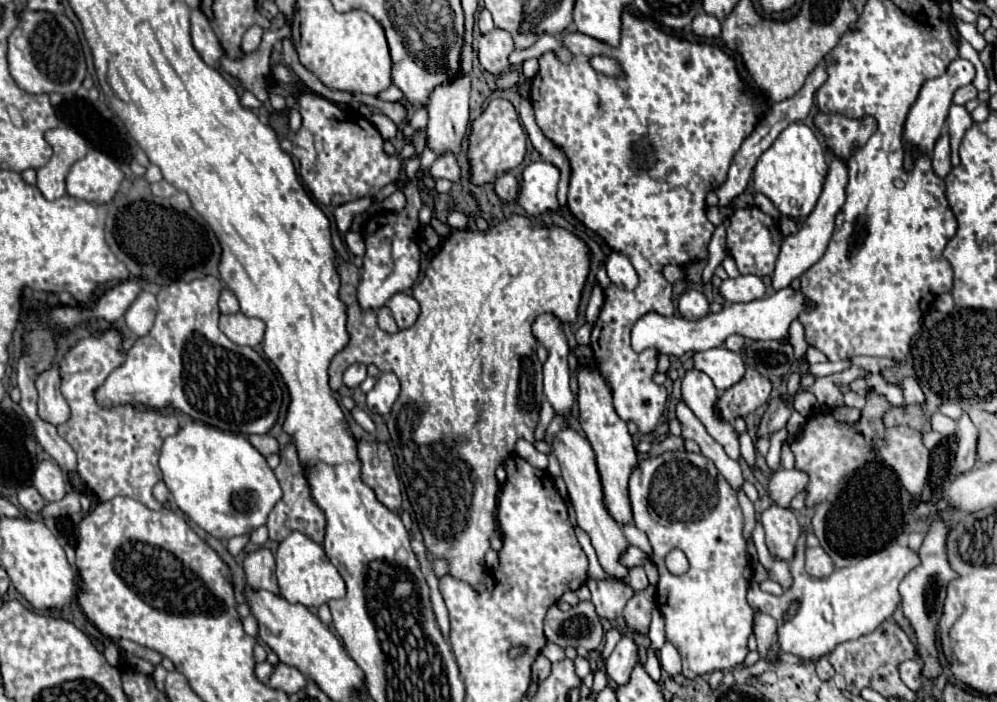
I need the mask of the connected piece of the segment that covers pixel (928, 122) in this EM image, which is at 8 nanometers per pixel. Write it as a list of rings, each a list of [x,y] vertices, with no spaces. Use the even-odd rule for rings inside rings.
[[[955,59],[949,63],[947,71],[941,75],[941,77],[935,77],[935,79],[927,79],[919,91],[919,97],[917,101],[913,103],[909,115],[907,115],[907,121],[905,121],[905,129],[903,129],[903,141],[905,145],[911,149],[911,147],[917,147],[921,149],[923,153],[931,155],[933,151],[933,145],[935,141],[939,139],[939,135],[943,133],[945,129],[945,121],[947,121],[947,115],[949,115],[949,107],[951,107],[951,99],[953,99],[953,93],[961,87],[961,85],[969,85],[975,77],[975,67],[971,61],[967,59]]]

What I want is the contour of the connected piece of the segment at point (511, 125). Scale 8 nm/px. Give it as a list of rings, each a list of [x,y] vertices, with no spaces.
[[[491,99],[485,111],[471,123],[471,133],[467,135],[467,159],[471,165],[471,183],[487,185],[511,169],[515,169],[525,157],[527,135],[519,123],[515,107],[507,99]]]

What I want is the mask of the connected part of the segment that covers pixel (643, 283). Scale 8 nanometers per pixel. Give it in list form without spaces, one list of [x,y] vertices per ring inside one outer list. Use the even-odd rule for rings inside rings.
[[[627,11],[621,17],[619,47],[611,47],[579,31],[565,33],[561,45],[571,51],[571,63],[559,63],[559,57],[551,51],[541,55],[541,69],[531,81],[531,103],[543,135],[561,147],[569,159],[569,211],[613,251],[627,255],[639,275],[639,285],[633,291],[607,285],[605,303],[591,331],[589,345],[599,359],[601,373],[607,377],[617,415],[625,423],[635,423],[639,433],[647,435],[657,427],[665,411],[667,389],[653,381],[659,351],[651,347],[643,353],[635,353],[631,349],[631,327],[649,311],[674,315],[672,284],[663,277],[663,267],[691,265],[707,259],[707,247],[715,227],[705,215],[705,195],[725,183],[731,159],[739,151],[743,139],[749,137],[755,125],[765,117],[767,101],[745,87],[737,63],[727,51],[709,43],[677,39],[659,29],[655,21],[635,17]],[[595,55],[619,61],[623,75],[607,77],[595,71],[589,63]]]

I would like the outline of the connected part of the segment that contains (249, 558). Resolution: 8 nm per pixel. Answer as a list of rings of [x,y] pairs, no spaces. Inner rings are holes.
[[[259,547],[245,555],[243,561],[247,583],[255,589],[267,589],[271,593],[279,593],[275,579],[275,557],[267,547]]]

